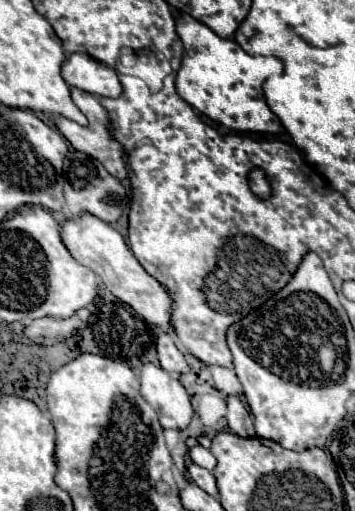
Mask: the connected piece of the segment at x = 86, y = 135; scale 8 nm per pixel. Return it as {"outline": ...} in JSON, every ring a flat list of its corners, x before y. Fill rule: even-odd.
{"outline":[[70,87,70,95,72,95,74,105,86,115,88,125,82,127,82,125,78,125,78,123,74,123,74,121,70,121,70,119,66,119,66,117,60,117,60,115,52,117,54,125,56,125,58,131,72,143,74,149,84,151,86,155,92,155,94,159,98,159,98,161,106,167,106,171,108,171,110,175,114,175,116,179,126,179,128,173,126,173,126,163,122,161,122,147,120,147,120,143,116,143,116,141,112,139,112,135,110,135,110,129,108,129,108,113,104,111,104,107,100,105,100,101,98,101,94,95,90,95,90,93,82,91,82,89]]}

